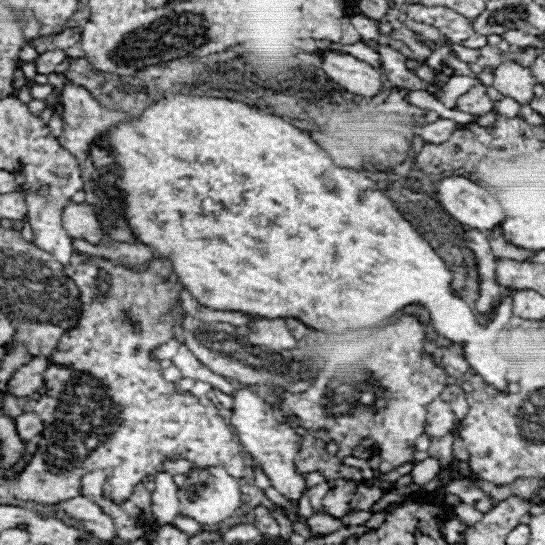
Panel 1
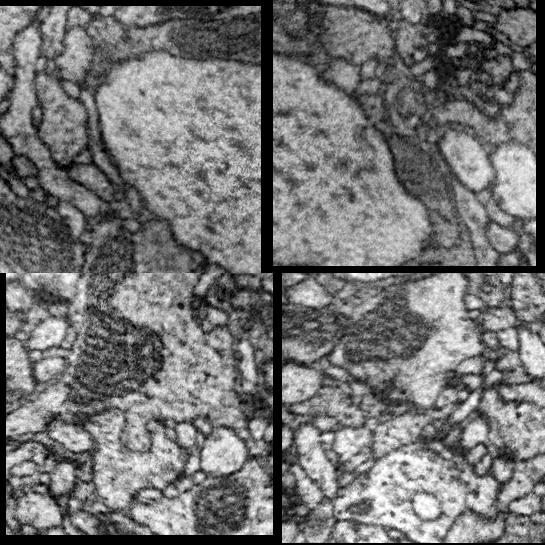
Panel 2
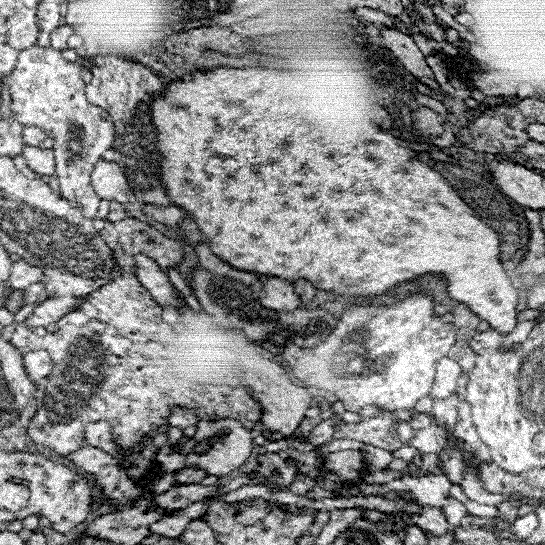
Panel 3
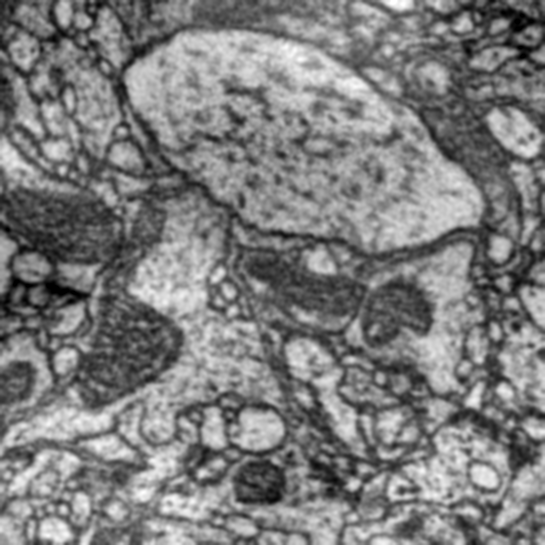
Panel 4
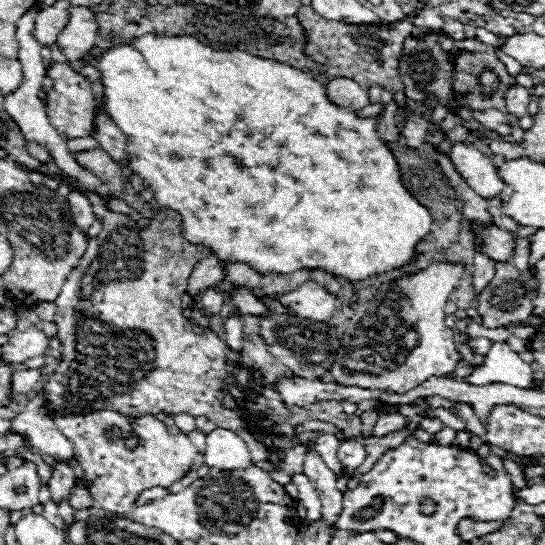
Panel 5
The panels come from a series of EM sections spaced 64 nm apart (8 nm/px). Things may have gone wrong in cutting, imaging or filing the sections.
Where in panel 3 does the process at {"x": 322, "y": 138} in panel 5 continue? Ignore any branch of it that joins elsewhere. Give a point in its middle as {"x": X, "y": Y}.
{"x": 276, "y": 176}

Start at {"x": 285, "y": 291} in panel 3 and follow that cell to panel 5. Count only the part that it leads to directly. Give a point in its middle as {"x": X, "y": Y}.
{"x": 313, "y": 303}

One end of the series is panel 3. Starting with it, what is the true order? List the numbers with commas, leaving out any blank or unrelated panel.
3, 1, 4, 2, 5

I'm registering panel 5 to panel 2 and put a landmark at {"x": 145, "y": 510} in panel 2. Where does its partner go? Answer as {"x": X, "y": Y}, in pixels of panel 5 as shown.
{"x": 148, "y": 511}

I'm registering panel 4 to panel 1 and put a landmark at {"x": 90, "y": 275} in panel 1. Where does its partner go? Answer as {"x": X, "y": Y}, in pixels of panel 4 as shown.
{"x": 137, "y": 209}

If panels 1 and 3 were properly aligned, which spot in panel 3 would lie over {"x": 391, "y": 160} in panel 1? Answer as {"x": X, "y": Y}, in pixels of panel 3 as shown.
{"x": 428, "y": 132}

